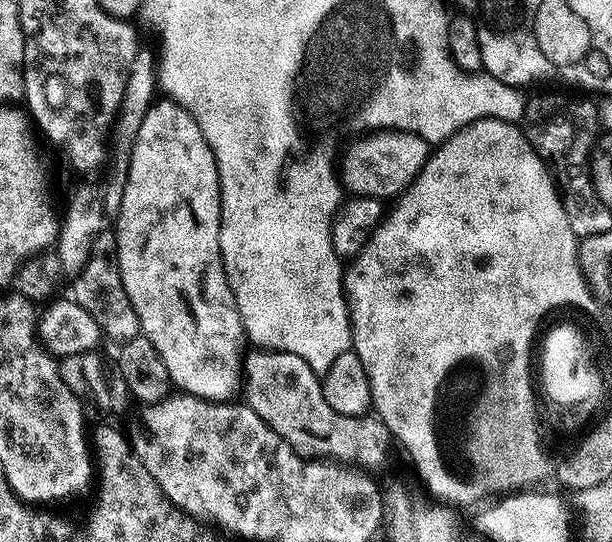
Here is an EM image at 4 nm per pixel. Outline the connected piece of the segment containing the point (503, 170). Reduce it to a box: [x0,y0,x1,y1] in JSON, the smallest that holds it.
[343,120,591,494]

